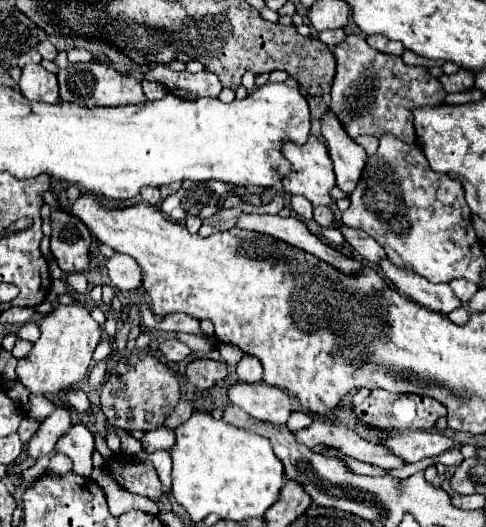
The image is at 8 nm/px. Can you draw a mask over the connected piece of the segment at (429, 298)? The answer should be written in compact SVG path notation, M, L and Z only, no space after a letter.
M383 259L379 263L379 267L381 267L381 273L385 277L389 277L399 291L403 291L415 303L419 303L431 311L439 311L439 313L447 315L447 313L461 307L461 301L455 297L449 283L433 285L431 281L427 281L411 271L405 271L405 269L391 265L387 259Z

